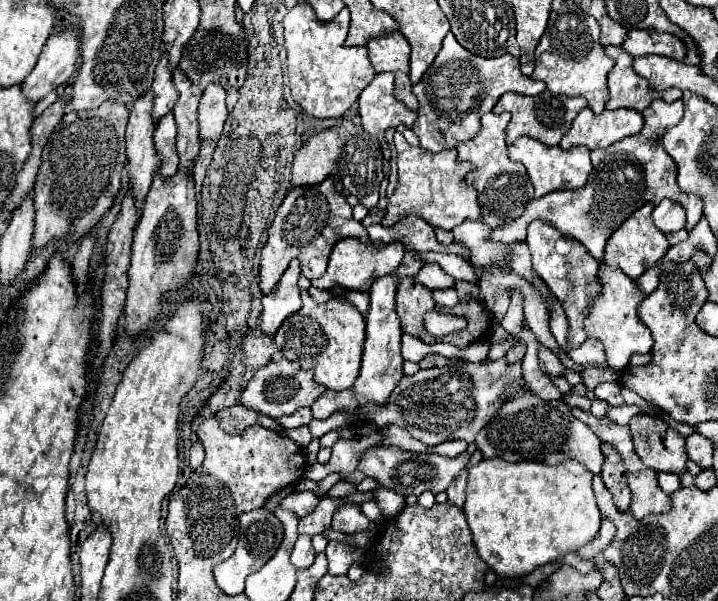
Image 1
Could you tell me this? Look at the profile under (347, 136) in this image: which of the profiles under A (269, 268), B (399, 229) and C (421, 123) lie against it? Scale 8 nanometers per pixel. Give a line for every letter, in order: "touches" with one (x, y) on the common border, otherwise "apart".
A: touches (334, 187)
B: apart
C: apart

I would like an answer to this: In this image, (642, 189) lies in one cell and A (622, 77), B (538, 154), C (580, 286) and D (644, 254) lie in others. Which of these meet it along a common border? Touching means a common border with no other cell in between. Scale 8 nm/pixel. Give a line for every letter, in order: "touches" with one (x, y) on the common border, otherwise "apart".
A: touches (649, 104)
B: touches (576, 188)
C: touches (563, 234)
D: touches (621, 224)

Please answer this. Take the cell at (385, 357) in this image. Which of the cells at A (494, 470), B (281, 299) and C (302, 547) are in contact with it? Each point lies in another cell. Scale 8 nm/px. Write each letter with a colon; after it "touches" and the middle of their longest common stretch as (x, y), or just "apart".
A: apart
B: apart
C: apart

